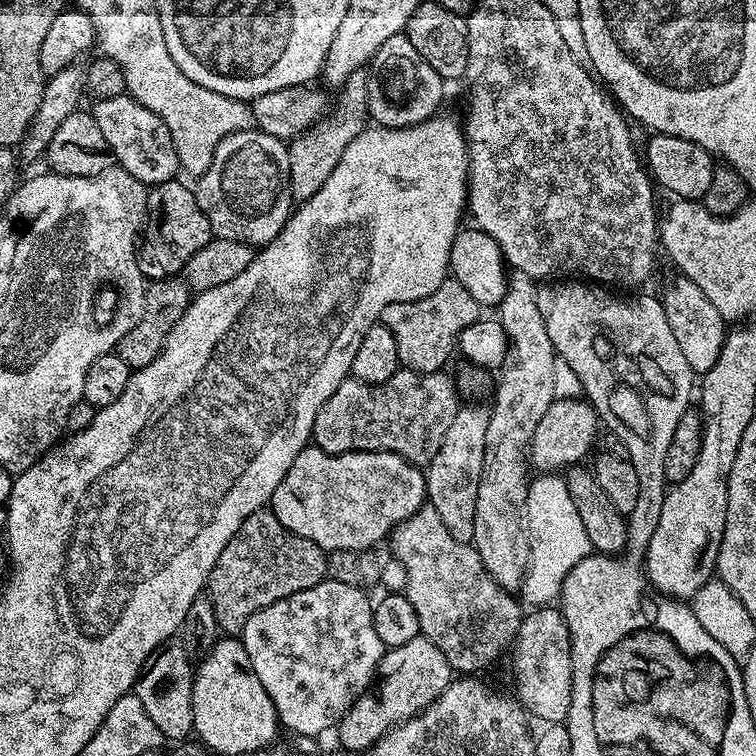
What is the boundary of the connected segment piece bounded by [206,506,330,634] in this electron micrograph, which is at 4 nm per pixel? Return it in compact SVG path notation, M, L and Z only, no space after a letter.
M265 506L250 514L250 518L234 530L234 538L226 542L222 554L218 554L218 562L214 562L214 570L208 575L206 595L213 603L219 631L243 633L246 622L250 622L258 610L329 579L328 560L329 553L310 542L310 538L286 530L271 507Z

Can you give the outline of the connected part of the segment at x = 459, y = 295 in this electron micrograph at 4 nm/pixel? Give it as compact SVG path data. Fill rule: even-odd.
M449 278L426 298L414 302L394 302L382 310L379 323L384 324L398 346L401 365L412 372L439 372L444 363L457 351L460 335L466 326L482 319L482 307L460 282Z

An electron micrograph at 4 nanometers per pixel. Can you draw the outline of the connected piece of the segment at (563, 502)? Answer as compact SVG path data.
M544 474L544 484L540 484L540 500L536 500L536 492L530 493L532 504L524 504L530 562L520 583L518 596L525 605L548 606L559 601L566 574L590 554L590 545L582 518L578 518L578 510L574 510L574 502L568 496L568 487L563 478L556 474Z

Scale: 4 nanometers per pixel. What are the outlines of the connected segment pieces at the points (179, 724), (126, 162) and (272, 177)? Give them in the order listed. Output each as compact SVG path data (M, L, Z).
M179 639L167 640L152 651L150 658L142 666L139 678L136 679L134 695L146 714L154 721L154 726L164 736L165 741L184 742L193 735L194 706L192 705L192 682L194 679L194 664Z
M127 94L96 100L93 105L90 110L92 116L105 135L106 142L112 147L115 163L124 168L126 174L138 178L138 182L145 186L177 179L181 171L178 150L174 150L174 138L170 138L169 128L156 114L146 110L146 106Z
M255 127L243 128L240 132L231 132L214 150L214 158L210 158L210 166L195 181L194 191L198 206L202 206L202 214L212 227L213 237L221 240L233 240L253 246L269 244L284 228L284 223L294 211L294 201L290 190L290 154L288 144L274 138L274 134L266 134Z

